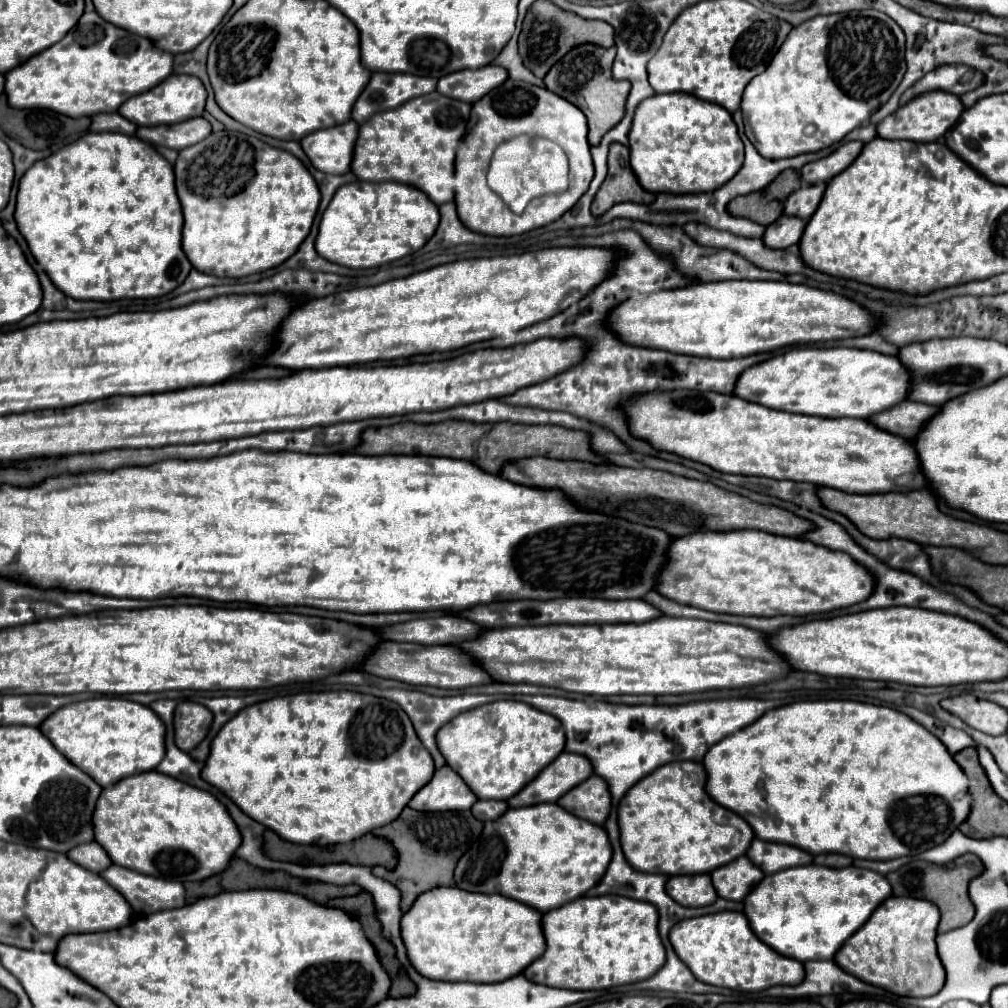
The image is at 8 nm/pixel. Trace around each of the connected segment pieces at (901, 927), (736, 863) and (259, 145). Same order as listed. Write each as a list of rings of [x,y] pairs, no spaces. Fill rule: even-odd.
[[[889,896],[867,920],[867,924],[863,924],[863,928],[859,928],[845,944],[843,948],[835,954],[835,962],[849,974],[853,974],[855,978],[873,984],[873,986],[881,986],[885,990],[891,992],[899,992],[899,994],[907,994],[907,996],[933,996],[937,994],[943,984],[945,984],[945,968],[937,956],[937,944],[935,944],[935,936],[937,936],[937,926],[939,926],[939,908],[933,902],[921,900],[921,898],[903,898],[903,896]]]
[[[741,856],[739,860],[733,860],[731,864],[725,864],[723,868],[711,872],[715,890],[725,900],[743,900],[763,876],[765,874],[761,868],[751,864],[747,856]]]
[[[213,132],[203,142],[179,152],[175,162],[177,194],[183,206],[183,252],[193,268],[205,274],[243,278],[283,264],[307,238],[319,208],[321,192],[311,172],[289,152],[241,132]]]

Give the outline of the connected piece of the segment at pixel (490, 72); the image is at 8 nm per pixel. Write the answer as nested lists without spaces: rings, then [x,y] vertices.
[[[487,64],[475,70],[459,70],[443,76],[437,84],[437,92],[463,102],[475,102],[487,92],[495,90],[509,78],[509,72],[501,66]]]

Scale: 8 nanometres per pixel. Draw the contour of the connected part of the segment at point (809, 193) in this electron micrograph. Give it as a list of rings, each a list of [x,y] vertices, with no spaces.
[[[805,184],[799,190],[791,192],[785,204],[785,214],[795,214],[799,218],[811,218],[817,210],[821,196],[825,192],[825,184]]]

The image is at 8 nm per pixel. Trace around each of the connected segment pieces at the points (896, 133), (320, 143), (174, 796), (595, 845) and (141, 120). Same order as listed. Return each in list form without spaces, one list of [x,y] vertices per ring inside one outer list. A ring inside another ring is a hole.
[[[927,92],[917,96],[915,100],[901,106],[897,112],[887,116],[877,126],[877,134],[887,140],[913,140],[913,142],[935,142],[945,136],[949,128],[955,126],[963,112],[963,102],[959,96],[951,92]]]
[[[349,120],[347,124],[307,134],[301,140],[301,146],[317,170],[327,174],[347,174],[351,170],[357,136],[359,124]]]
[[[151,770],[127,776],[119,780],[119,784],[103,790],[103,796],[99,796],[99,804],[95,806],[95,840],[105,848],[113,864],[149,876],[191,882],[205,880],[213,874],[221,874],[229,866],[237,848],[241,846],[243,836],[225,804],[221,804],[213,794],[189,786],[157,770]]]
[[[555,802],[509,808],[499,820],[485,822],[475,852],[455,868],[455,882],[469,892],[503,894],[539,912],[549,912],[593,888],[607,870],[613,850],[603,826],[573,816]]]
[[[171,74],[167,80],[163,80],[163,84],[157,84],[155,88],[127,100],[127,104],[119,108],[119,114],[137,126],[177,124],[177,122],[201,116],[205,110],[205,100],[207,100],[207,90],[197,76]]]

